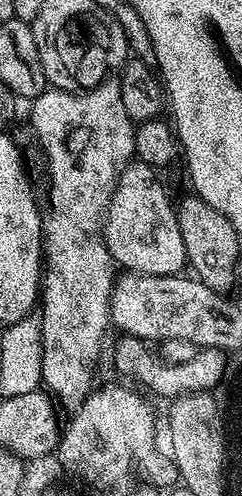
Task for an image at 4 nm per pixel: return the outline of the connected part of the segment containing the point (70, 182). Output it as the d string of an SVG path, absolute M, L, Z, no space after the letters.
M107 79L95 89L85 91L71 91L69 89L51 88L45 94L46 109L50 113L34 113L30 117L30 129L34 132L34 137L38 140L38 145L42 148L42 153L46 156L46 177L50 180L50 190L47 191L46 197L50 200L50 206L45 206L44 216L42 218L42 228L44 230L44 272L42 274L42 287L40 290L40 316L42 319L43 333L43 373L41 384L52 394L55 402L63 410L73 411L79 409L86 398L90 396L95 388L94 368L98 365L98 356L102 353L102 340L106 337L106 328L111 328L110 298L114 291L114 282L116 280L116 262L113 255L109 253L109 247L106 245L106 234L104 232L104 218L110 208L110 200L113 199L114 191L118 188L119 180L127 165L131 164L135 156L134 151L134 130L135 121L128 115L128 110L124 108L124 95L120 95L118 81Z

